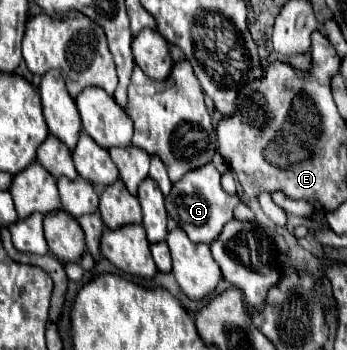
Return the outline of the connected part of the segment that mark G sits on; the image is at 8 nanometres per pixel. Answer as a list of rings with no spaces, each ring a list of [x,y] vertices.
[[[205,164],[185,174],[185,178],[181,178],[171,186],[169,196],[165,198],[169,218],[173,218],[179,224],[179,228],[187,232],[191,242],[203,244],[211,244],[217,238],[217,234],[221,234],[223,226],[233,218],[233,210],[237,204],[239,204],[237,196],[229,196],[223,192],[221,174],[213,164]]]

